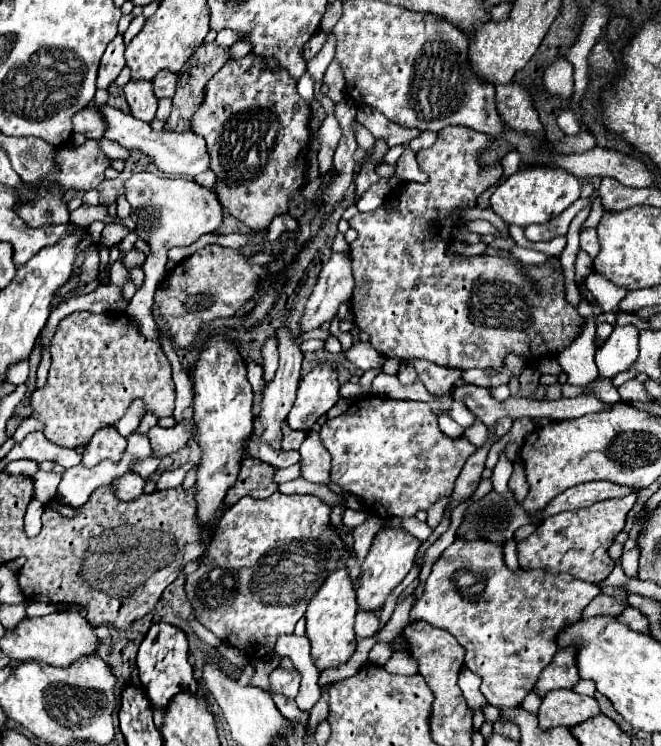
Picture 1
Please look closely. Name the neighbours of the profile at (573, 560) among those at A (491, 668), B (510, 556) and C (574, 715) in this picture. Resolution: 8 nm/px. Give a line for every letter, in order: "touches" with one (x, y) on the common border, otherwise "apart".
A: touches (560, 572)
B: touches (517, 555)
C: apart

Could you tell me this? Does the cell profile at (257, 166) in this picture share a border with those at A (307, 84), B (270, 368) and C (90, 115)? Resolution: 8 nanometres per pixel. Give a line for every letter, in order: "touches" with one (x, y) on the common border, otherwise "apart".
A: touches (299, 94)
B: apart
C: apart

